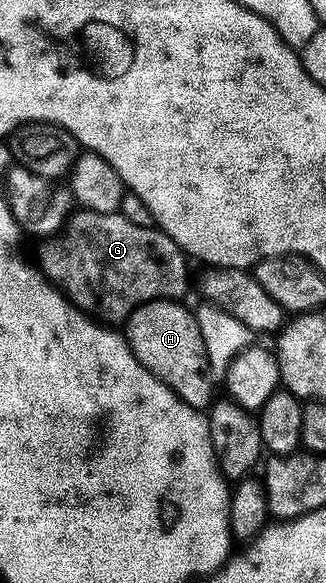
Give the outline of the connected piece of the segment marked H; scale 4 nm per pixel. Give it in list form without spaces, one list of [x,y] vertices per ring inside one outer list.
[[[148,301],[129,315],[126,328],[126,340],[132,348],[132,354],[157,377],[166,387],[170,387],[190,407],[207,410],[214,401],[212,395],[212,377],[206,343],[202,343],[202,331],[198,331],[195,312],[191,308],[175,301]]]

